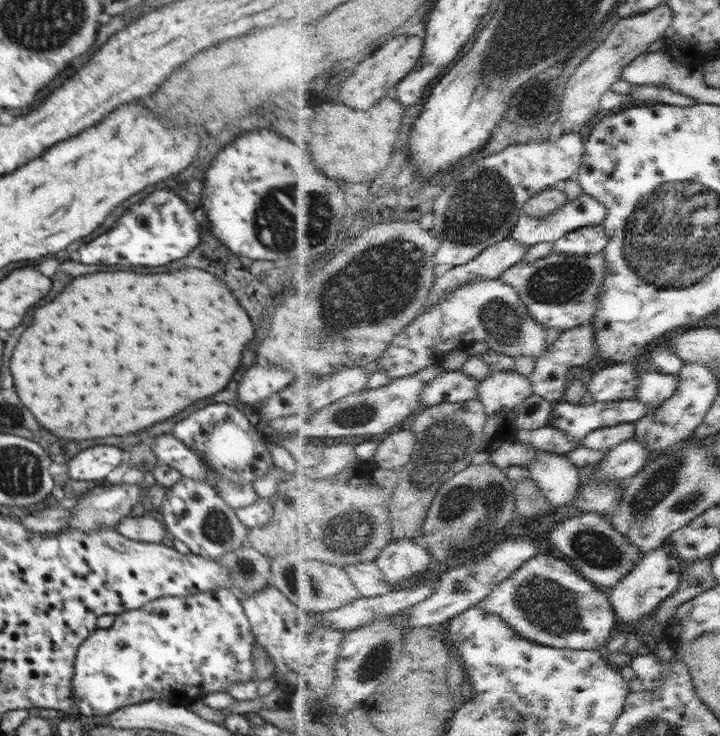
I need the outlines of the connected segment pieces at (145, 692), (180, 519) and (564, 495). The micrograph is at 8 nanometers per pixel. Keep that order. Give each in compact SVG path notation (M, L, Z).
M231 589L158 598L141 608L118 614L111 628L97 628L80 644L71 679L70 701L77 704L79 716L100 716L116 708L120 710L151 700L169 700L188 694L196 699L206 692L226 692L228 684L253 681L254 645L243 604Z
M181 477L166 491L166 497L162 501L162 514L168 535L187 544L192 554L217 559L246 544L247 526L240 522L236 509L224 501L220 490L206 479Z
M538 448L536 452L538 457L534 463L526 466L532 479L538 482L555 506L574 504L582 491L581 468L566 453Z

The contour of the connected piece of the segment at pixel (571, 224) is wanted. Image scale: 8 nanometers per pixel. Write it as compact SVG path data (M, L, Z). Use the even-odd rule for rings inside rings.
M586 193L579 199L569 200L566 206L548 217L538 218L524 213L512 237L526 243L528 247L543 242L556 243L580 227L604 225L606 218L606 204Z

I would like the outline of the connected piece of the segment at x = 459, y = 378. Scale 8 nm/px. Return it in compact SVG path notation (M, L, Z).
M463 369L447 371L442 376L436 376L428 386L424 388L424 400L426 406L431 407L444 401L466 402L478 399L480 396L482 380L466 374Z

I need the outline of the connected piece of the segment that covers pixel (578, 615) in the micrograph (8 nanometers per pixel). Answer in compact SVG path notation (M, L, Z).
M539 554L525 562L508 580L494 587L494 592L479 606L489 614L499 615L508 622L518 634L545 646L572 648L576 650L604 650L612 632L604 632L606 624L614 624L617 613L614 612L611 596L596 588L595 582L588 579L572 562L560 560L556 556Z

